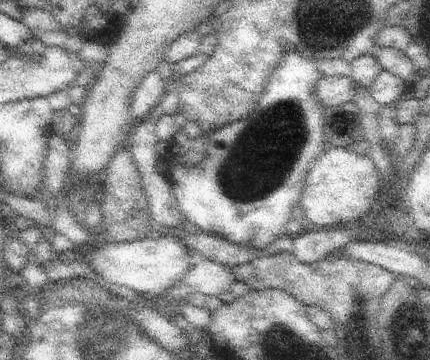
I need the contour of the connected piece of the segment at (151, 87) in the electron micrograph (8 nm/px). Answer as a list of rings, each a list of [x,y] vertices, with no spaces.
[[[160,70],[148,74],[136,88],[133,95],[131,110],[136,123],[143,122],[159,105],[166,93],[166,79]]]

